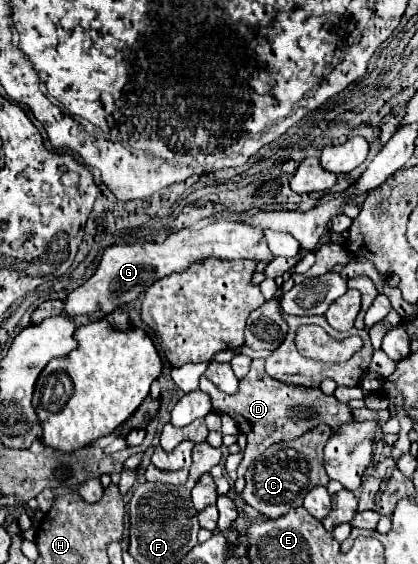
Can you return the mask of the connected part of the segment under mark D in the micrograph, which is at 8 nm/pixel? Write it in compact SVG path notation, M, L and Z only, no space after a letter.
M253 360L251 370L245 378L239 382L239 392L233 396L221 392L211 380L201 376L199 388L211 396L213 408L219 408L223 414L231 416L239 430L247 436L247 450L243 454L243 460L237 468L237 478L245 474L249 464L263 454L273 442L281 440L293 440L303 436L309 430L315 430L319 424L327 424L333 432L339 432L343 424L355 422L351 408L347 404L337 402L337 398L323 394L319 388L307 388L307 386L295 386L295 384L283 384L271 376L265 374L263 360Z

